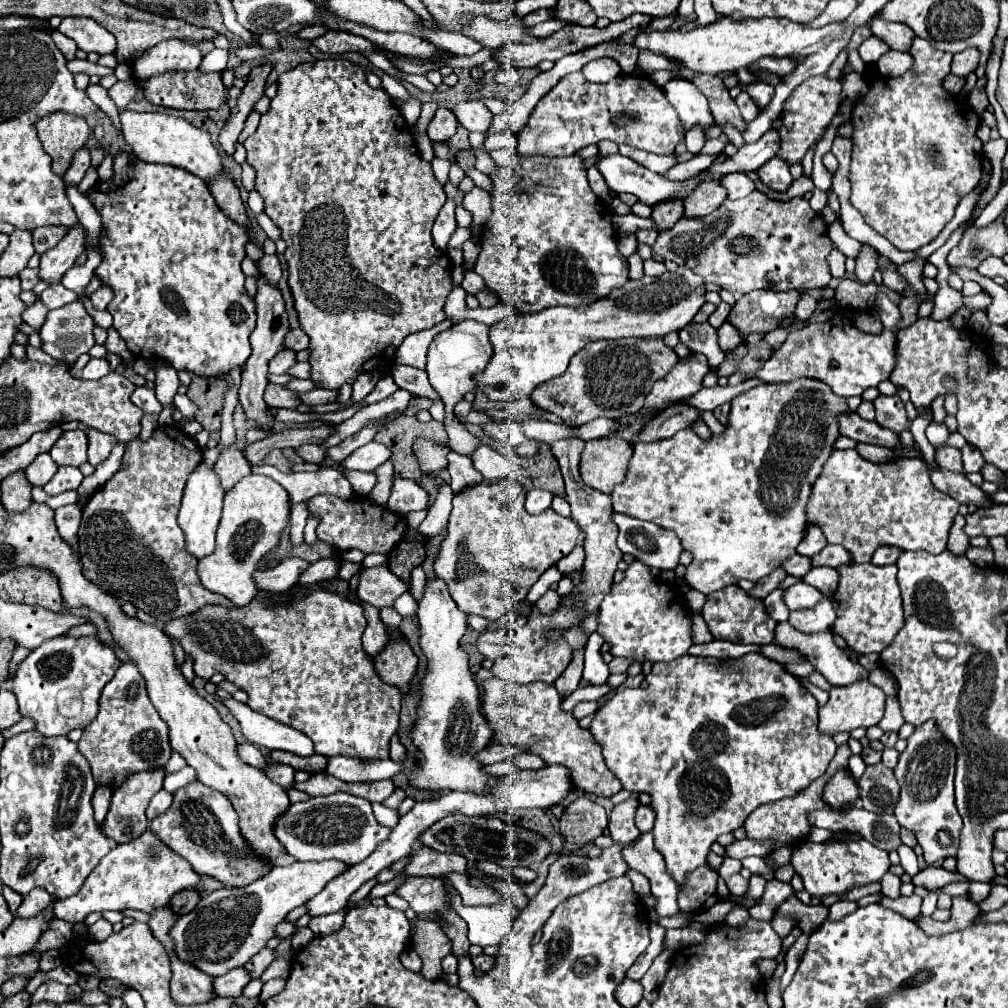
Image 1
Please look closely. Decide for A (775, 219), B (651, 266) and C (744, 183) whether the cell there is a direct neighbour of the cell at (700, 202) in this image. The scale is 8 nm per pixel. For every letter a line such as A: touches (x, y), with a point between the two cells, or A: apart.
A: touches (707, 215)
B: apart
C: touches (725, 191)

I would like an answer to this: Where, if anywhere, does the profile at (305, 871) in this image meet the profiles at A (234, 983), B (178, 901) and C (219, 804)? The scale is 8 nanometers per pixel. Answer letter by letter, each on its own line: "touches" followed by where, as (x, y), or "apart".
A: touches (228, 971)
B: touches (193, 909)
C: touches (249, 883)

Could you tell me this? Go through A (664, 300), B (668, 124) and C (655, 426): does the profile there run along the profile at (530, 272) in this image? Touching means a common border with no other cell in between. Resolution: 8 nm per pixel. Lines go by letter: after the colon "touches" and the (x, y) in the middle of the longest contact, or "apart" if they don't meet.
A: touches (573, 306)
B: touches (547, 156)
C: apart

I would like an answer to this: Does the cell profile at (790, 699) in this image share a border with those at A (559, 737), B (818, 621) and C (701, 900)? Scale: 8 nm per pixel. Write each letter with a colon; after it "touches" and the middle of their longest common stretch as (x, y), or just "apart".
A: touches (604, 758)
B: apart
C: touches (691, 871)

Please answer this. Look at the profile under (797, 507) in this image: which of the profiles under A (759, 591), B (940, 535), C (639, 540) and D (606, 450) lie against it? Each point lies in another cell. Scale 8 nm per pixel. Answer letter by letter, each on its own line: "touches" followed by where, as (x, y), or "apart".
A: touches (767, 575)
B: touches (812, 488)
C: touches (653, 523)
D: touches (626, 471)

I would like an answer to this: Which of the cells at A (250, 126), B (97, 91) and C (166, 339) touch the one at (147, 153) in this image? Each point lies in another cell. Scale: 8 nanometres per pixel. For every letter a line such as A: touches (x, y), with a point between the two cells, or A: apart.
A: apart
B: touches (120, 121)
C: touches (172, 165)

